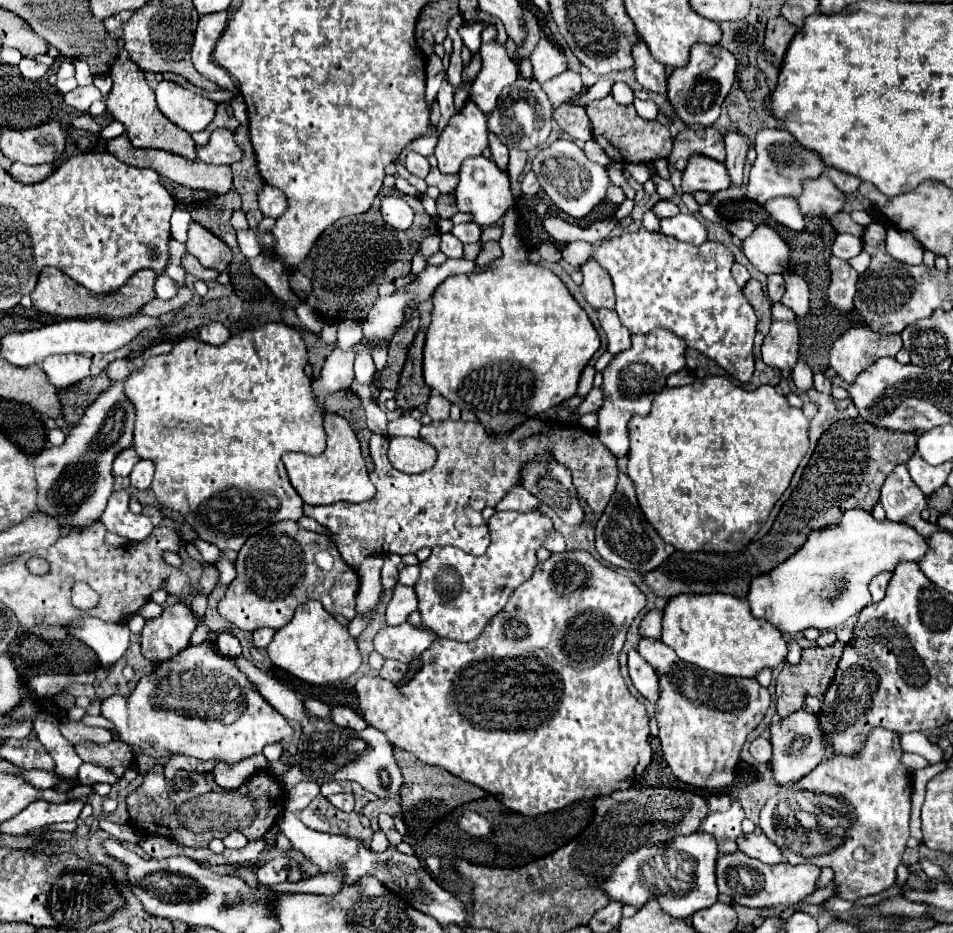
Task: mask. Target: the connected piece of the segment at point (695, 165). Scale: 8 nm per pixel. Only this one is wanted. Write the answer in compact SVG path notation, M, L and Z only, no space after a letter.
M698 154L690 156L688 166L682 174L682 192L692 194L698 190L704 190L708 194L714 194L728 186L730 186L730 176L722 162L716 162Z

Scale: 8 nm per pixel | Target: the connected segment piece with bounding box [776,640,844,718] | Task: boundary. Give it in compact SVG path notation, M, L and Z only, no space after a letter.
M834 642L832 646L826 646L826 648L804 648L802 650L802 658L798 664L784 664L784 668L780 670L778 678L776 678L776 696L778 696L778 714L784 718L784 716L790 716L792 712L800 710L804 706L804 696L822 696L824 690L830 686L832 678L834 678L834 672L836 672L836 664L842 656L842 648L844 648L844 642Z

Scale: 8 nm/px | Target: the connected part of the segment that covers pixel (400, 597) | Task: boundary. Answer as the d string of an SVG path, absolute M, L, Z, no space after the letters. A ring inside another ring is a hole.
M398 584L398 586L394 588L392 600L390 600L388 606L386 606L386 622L388 622L390 626L398 626L398 624L402 624L402 622L408 618L408 614L410 614L412 610L416 610L416 608L418 608L416 592L414 592L410 586Z

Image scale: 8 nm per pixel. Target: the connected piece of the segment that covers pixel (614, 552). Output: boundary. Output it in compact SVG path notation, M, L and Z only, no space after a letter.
M618 470L618 484L616 484L616 492L610 498L606 510L602 512L598 524L596 524L596 550L600 552L600 556L618 568L628 568L628 570L636 570L636 572L650 572L652 568L658 568L672 552L674 546L666 544L658 532L652 528L652 524L644 518L636 494L634 494L634 484L632 480Z

